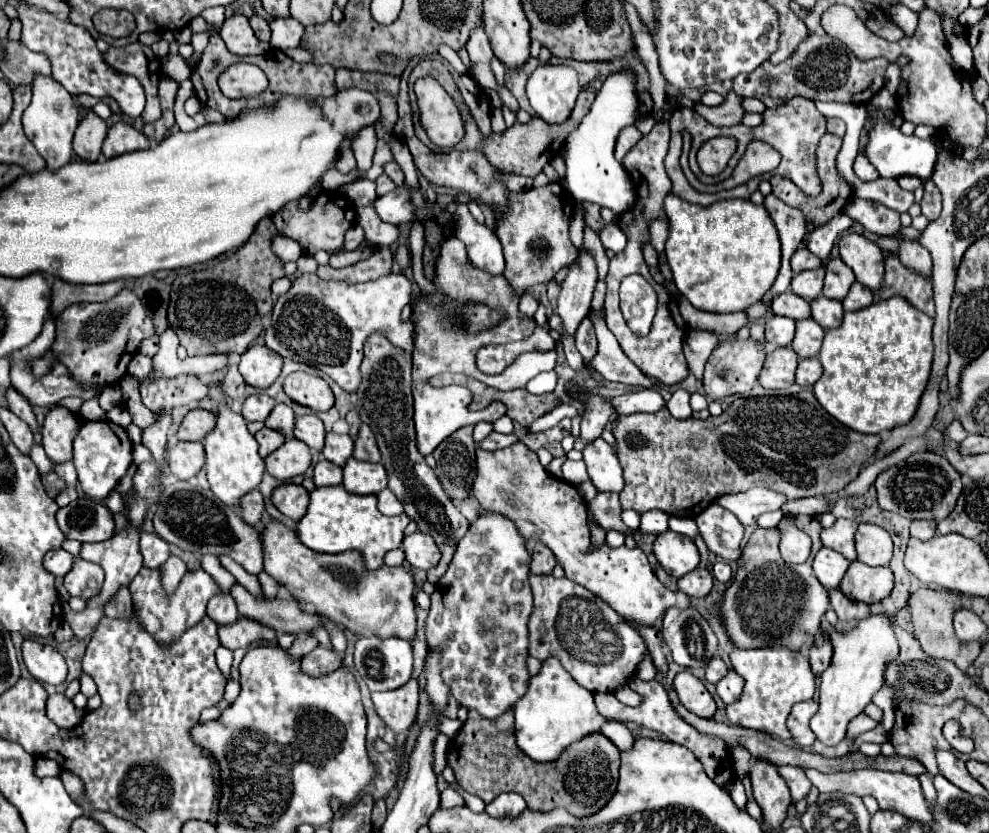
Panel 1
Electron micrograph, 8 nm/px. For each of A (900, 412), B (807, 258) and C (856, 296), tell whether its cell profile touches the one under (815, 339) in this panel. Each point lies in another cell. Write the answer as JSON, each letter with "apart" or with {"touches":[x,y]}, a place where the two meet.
{"A":{"touches":[821,344]},"B":"apart","C":"apart"}

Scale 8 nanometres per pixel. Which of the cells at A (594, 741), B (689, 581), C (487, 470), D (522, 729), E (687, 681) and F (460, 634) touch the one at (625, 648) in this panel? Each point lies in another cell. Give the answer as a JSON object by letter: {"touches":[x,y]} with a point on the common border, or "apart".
{"A":"apart","B":"apart","C":{"touches":[600,598]},"D":{"touches":[569,673]},"E":"apart","F":{"touches":[530,615]}}

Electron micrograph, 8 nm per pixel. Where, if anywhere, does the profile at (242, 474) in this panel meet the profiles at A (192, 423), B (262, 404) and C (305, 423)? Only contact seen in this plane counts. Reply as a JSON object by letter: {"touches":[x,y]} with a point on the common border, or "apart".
{"A":{"touches":[212,428]},"B":{"touches":[243,415]},"C":"apart"}

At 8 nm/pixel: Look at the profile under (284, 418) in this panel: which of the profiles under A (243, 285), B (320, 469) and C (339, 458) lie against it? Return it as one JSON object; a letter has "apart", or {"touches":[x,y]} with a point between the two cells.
{"A":"apart","B":"apart","C":"apart"}

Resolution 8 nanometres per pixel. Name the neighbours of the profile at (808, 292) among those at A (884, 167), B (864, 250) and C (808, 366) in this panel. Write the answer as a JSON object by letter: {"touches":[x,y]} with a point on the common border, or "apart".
{"A":"apart","B":"apart","C":"apart"}

